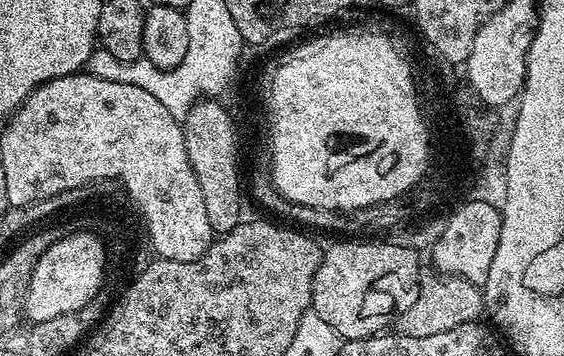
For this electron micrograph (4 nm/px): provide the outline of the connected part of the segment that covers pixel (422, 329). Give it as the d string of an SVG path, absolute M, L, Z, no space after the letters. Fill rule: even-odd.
M423 264L418 269L418 291L405 309L399 321L397 330L410 337L432 337L454 329L458 325L477 322L485 312L485 296L483 290L470 281L455 275L442 276L431 264Z

